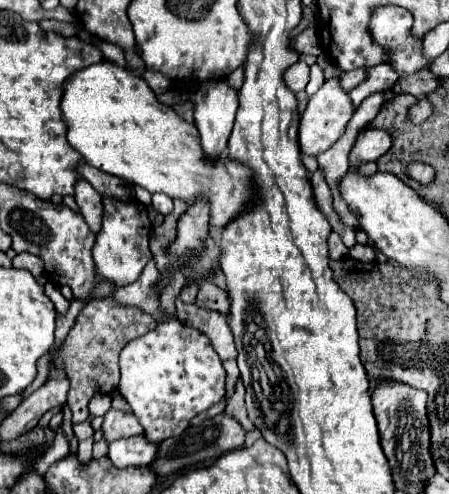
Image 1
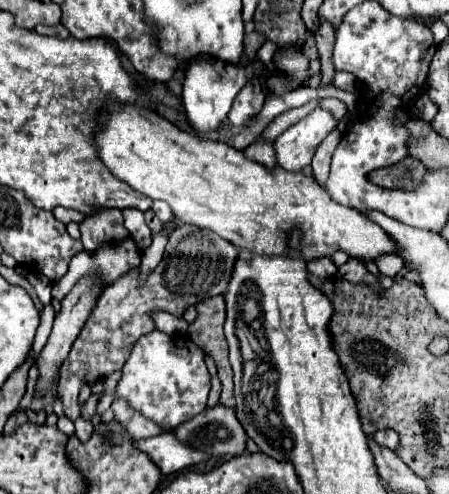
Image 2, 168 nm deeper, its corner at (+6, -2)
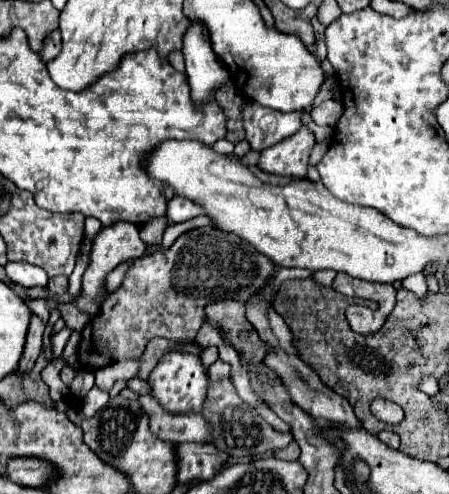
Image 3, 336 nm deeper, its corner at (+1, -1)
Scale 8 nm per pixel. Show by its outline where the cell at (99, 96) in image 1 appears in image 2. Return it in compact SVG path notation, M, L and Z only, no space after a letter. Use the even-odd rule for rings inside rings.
M109 106L101 112L101 132L95 136L99 146L99 156L103 164L123 182L127 182L133 190L149 196L151 200L163 200L173 208L173 214L183 224L193 224L201 228L209 228L231 244L267 256L287 256L289 240L293 230L301 232L301 258L305 262L333 256L337 250L343 250L349 258L357 258L363 262L373 262L385 254L399 254L401 248L393 238L365 214L341 206L329 198L329 194L317 184L313 176L305 176L303 172L287 172L279 166L267 168L255 160L243 156L243 152L235 150L227 142L211 142L203 140L193 132L183 132L167 118L141 110L137 106Z

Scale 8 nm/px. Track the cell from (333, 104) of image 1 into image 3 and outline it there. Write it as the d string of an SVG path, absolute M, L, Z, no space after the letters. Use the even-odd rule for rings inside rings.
M302 125L302 129L286 137L286 141L280 141L278 145L264 149L258 167L274 175L304 179L314 145L316 145L314 133L306 125Z

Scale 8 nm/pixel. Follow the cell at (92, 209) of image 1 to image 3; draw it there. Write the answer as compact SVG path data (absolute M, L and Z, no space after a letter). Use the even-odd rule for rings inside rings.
M118 221L114 225L108 225L108 227L102 227L100 233L94 237L92 241L92 251L90 251L90 263L84 271L84 277L82 277L82 289L78 293L78 299L76 299L76 307L82 309L82 313L90 313L90 317L94 317L94 313L98 313L100 309L100 303L106 295L106 287L104 287L104 281L106 281L106 275L110 271L114 271L122 261L128 261L128 259L138 259L142 257L146 251L146 243L140 239L140 233L138 233L138 227L134 223L128 223L128 221Z

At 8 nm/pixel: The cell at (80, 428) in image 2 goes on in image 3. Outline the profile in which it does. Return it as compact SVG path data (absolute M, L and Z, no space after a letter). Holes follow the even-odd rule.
M92 387L82 401L84 417L94 417L94 413L98 413L98 409L102 409L106 405L106 401L108 401L108 393L100 391L98 387Z

